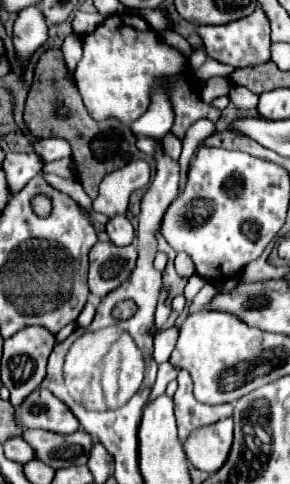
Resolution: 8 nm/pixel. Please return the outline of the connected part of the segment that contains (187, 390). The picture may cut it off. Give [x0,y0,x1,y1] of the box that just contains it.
[175,371,233,441]

